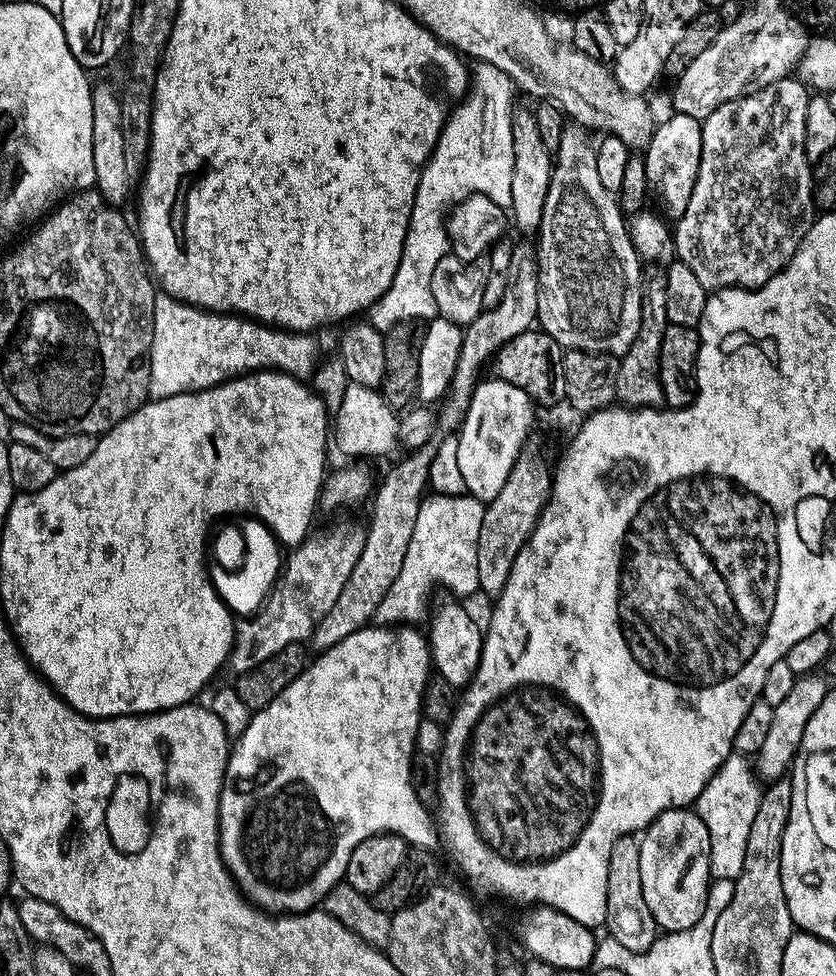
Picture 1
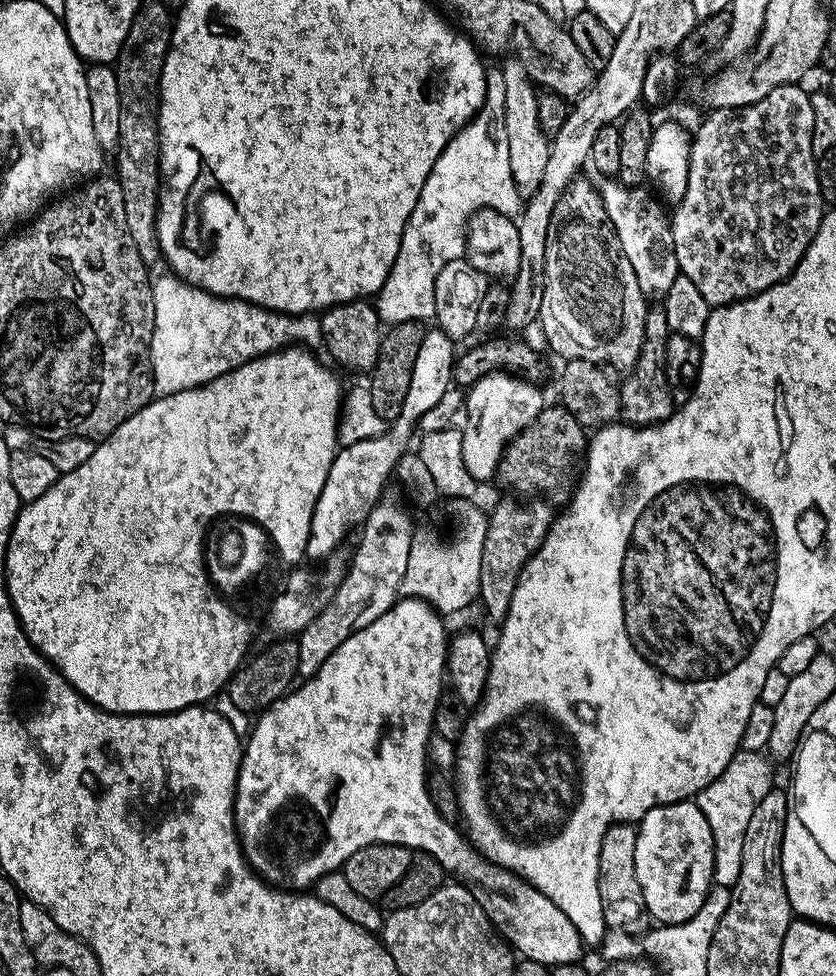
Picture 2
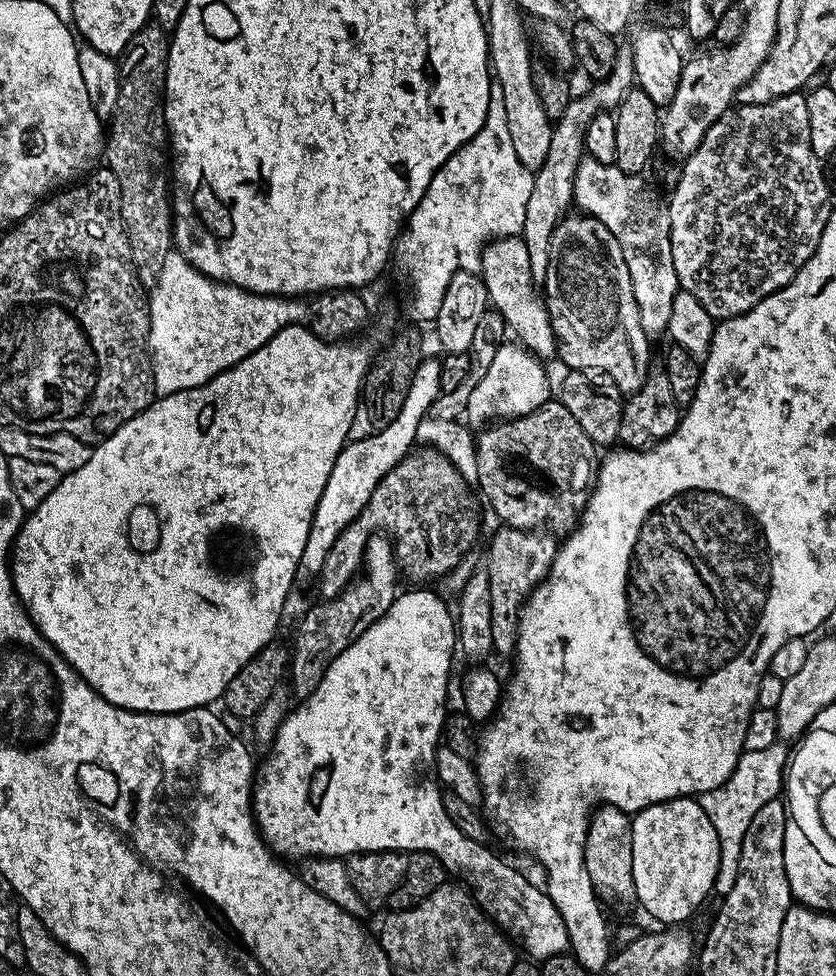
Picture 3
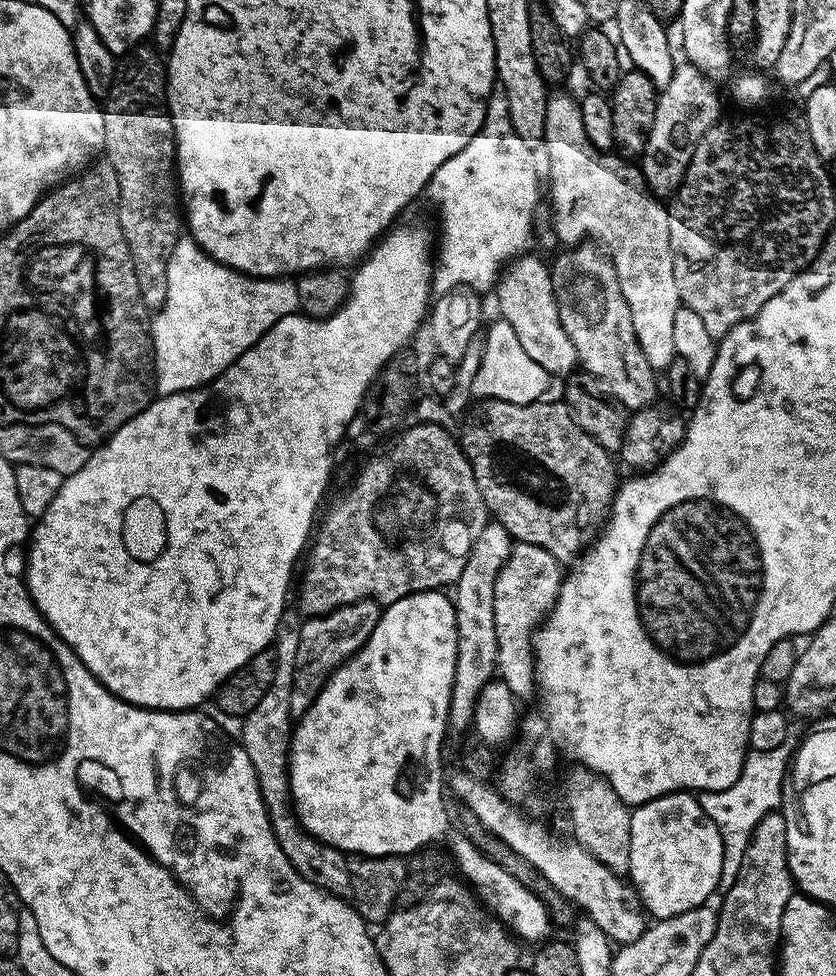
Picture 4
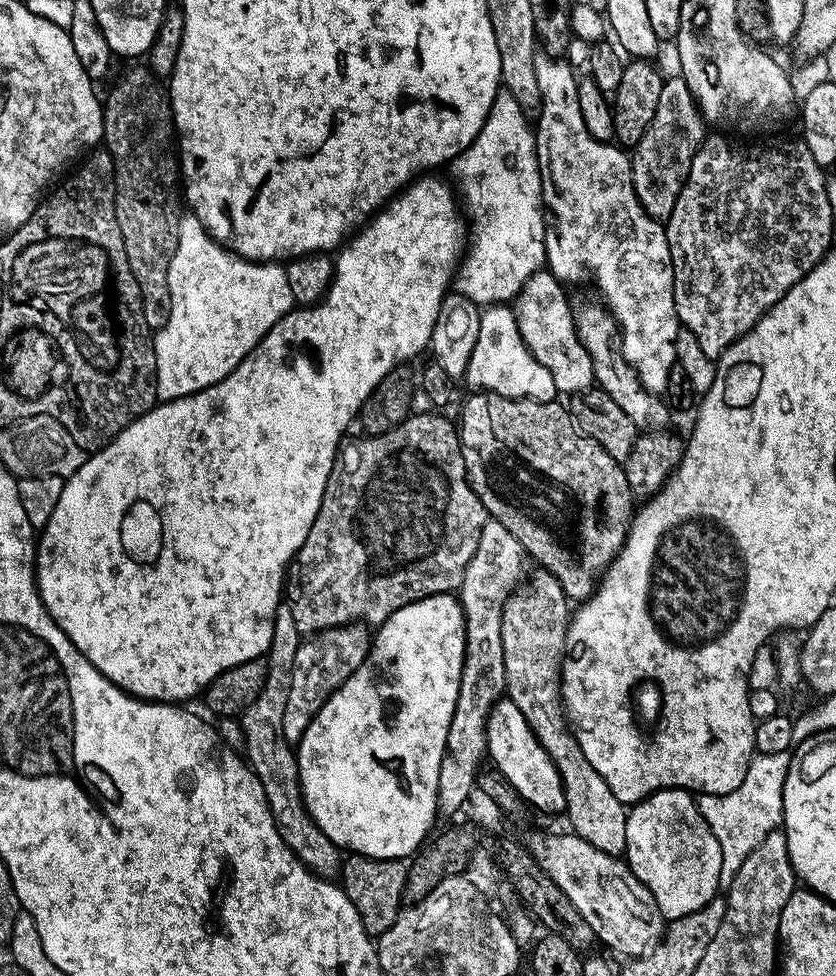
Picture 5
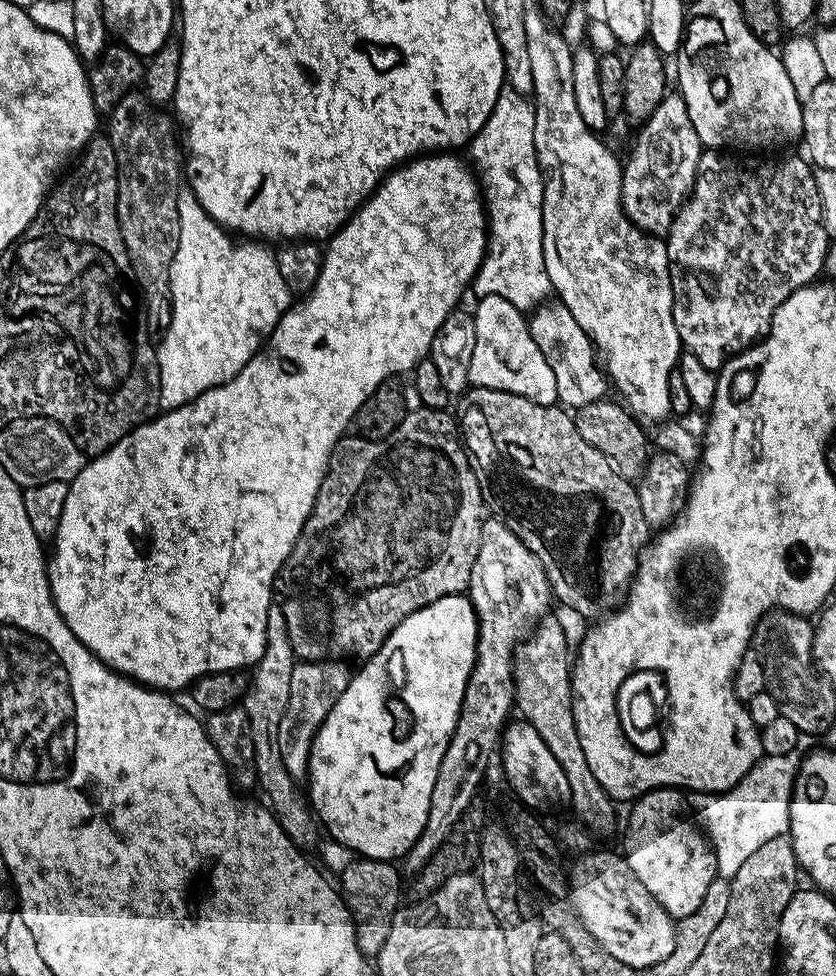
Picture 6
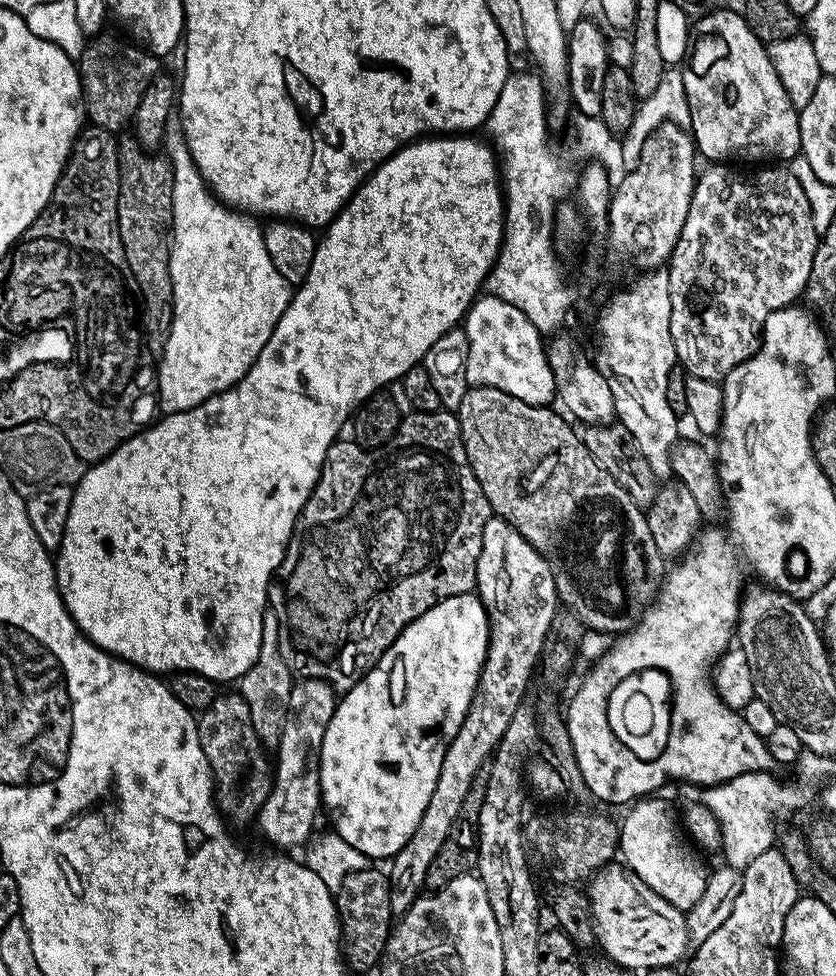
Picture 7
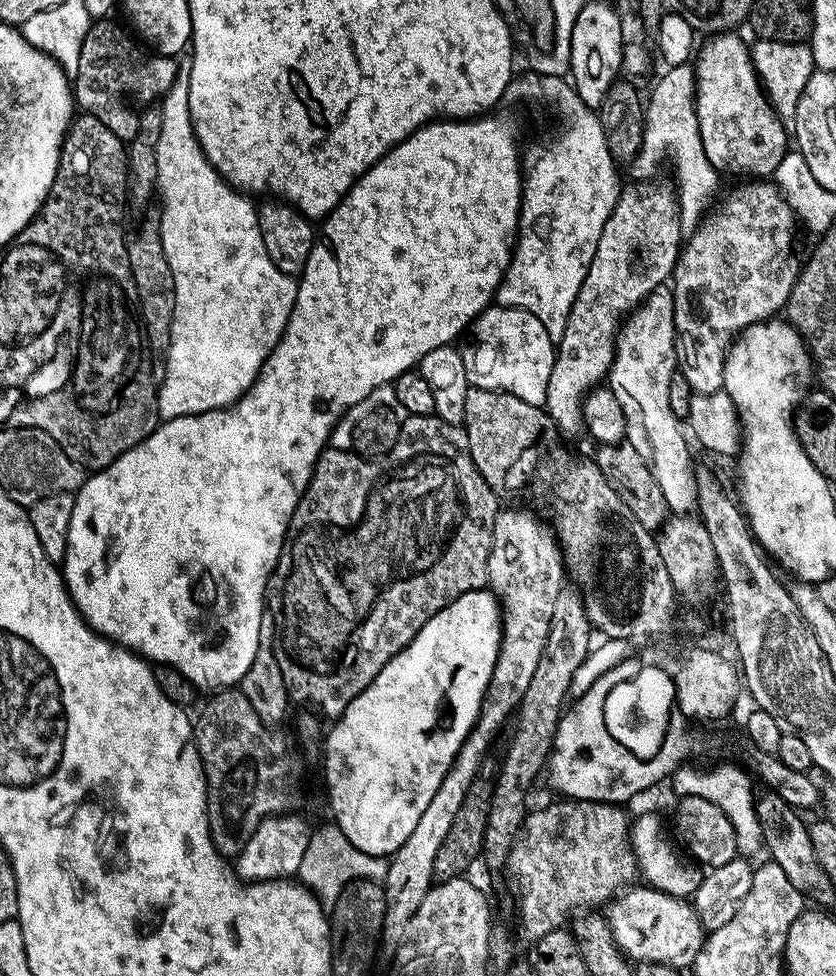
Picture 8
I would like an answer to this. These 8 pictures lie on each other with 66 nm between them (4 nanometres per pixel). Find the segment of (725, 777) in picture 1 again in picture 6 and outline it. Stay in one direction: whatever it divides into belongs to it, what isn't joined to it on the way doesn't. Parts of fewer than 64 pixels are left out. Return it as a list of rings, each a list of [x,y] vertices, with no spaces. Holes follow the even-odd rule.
[[[796,752],[785,756],[764,756],[754,766],[754,776],[760,780],[739,780],[726,792],[691,793],[691,807],[700,808],[699,819],[703,831],[716,854],[719,879],[732,881],[742,867],[742,862],[746,862],[754,850],[770,842],[770,838],[778,838],[788,832],[792,789],[796,786],[796,771],[800,768],[800,761],[801,757]]]

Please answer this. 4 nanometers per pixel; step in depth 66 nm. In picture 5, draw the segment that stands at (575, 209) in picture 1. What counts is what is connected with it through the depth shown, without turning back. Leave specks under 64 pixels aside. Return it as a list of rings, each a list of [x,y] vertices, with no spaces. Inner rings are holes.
[[[598,302],[597,304],[576,304],[574,315],[577,337],[589,352],[593,362],[595,383],[603,392],[610,394],[610,398],[614,398],[618,406],[622,406],[623,412],[630,418],[630,422],[636,424],[637,429],[667,429],[669,405],[662,402],[657,393],[648,392],[641,386],[638,374],[626,362],[624,353],[620,351],[620,326],[607,307]]]

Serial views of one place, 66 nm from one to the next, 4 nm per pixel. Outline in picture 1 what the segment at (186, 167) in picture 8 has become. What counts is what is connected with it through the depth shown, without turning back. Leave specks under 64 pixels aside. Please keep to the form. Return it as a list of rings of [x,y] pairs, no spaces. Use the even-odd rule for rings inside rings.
[[[157,295],[154,302],[154,342],[150,350],[150,390],[153,400],[170,398],[174,394],[201,392],[234,380],[245,372],[289,372],[296,379],[307,381],[321,363],[320,344],[311,332],[286,332],[235,314],[205,312],[193,304],[184,304],[173,296]]]

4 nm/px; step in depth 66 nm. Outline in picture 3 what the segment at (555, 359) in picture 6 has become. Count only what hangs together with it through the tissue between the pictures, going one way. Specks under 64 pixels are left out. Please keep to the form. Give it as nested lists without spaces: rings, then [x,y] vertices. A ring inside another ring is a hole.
[[[505,236],[489,241],[480,260],[480,277],[487,288],[489,303],[503,316],[505,325],[516,332],[521,345],[539,359],[547,360],[558,350],[556,335],[549,322],[548,308],[530,274],[530,254],[523,237]]]

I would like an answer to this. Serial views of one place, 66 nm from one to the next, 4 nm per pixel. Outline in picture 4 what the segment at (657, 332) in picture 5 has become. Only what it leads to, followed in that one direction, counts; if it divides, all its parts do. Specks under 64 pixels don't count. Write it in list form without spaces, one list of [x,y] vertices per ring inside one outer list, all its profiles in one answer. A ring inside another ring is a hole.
[[[564,90],[553,91],[548,97],[542,141],[542,147],[548,151],[546,192],[552,195],[552,228],[564,246],[575,246],[589,238],[602,246],[616,268],[622,298],[630,308],[630,318],[634,318],[636,344],[653,370],[667,369],[671,360],[677,359],[674,350],[674,314],[682,307],[678,286],[674,282],[668,208],[660,205],[663,203],[652,195],[644,181],[643,171],[635,163],[625,160],[619,154],[596,148],[588,141],[577,97],[567,96],[560,91]]]

